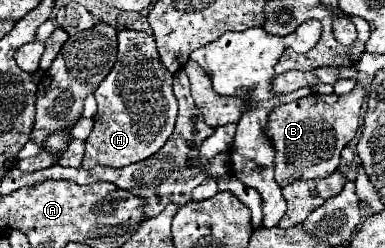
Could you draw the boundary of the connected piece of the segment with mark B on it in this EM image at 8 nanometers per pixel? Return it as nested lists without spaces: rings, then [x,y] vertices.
[[[356,86],[348,94],[310,94],[290,104],[274,108],[264,128],[268,140],[274,144],[276,182],[286,186],[294,180],[318,180],[336,172],[340,164],[340,152],[356,136],[360,108],[366,98],[366,90]]]

